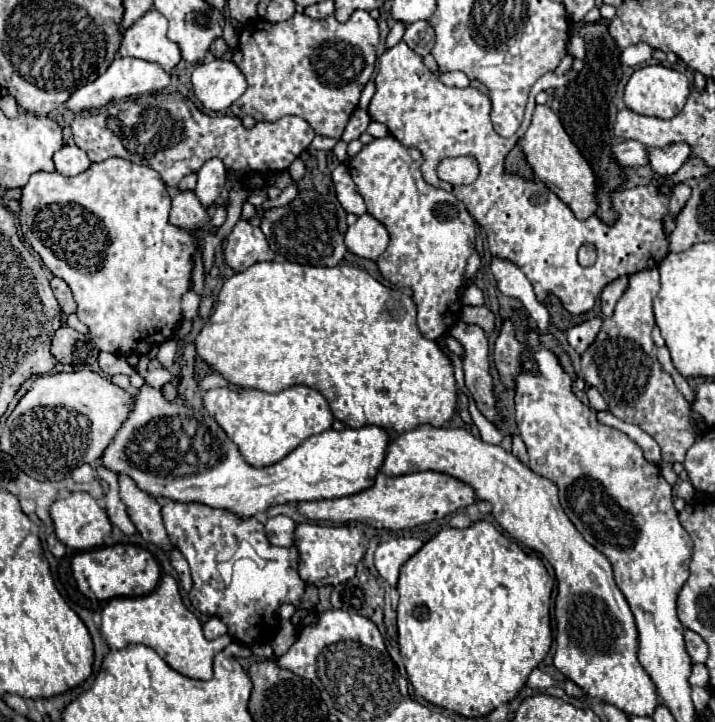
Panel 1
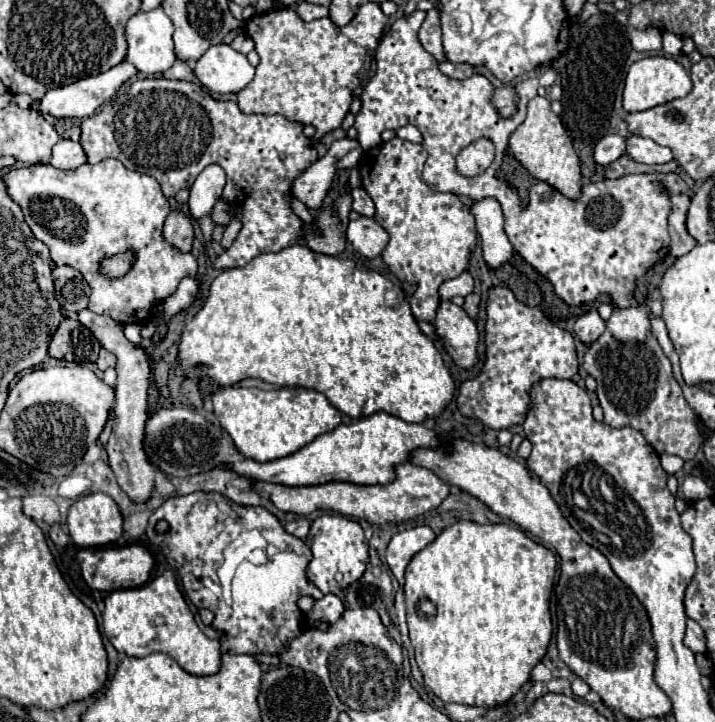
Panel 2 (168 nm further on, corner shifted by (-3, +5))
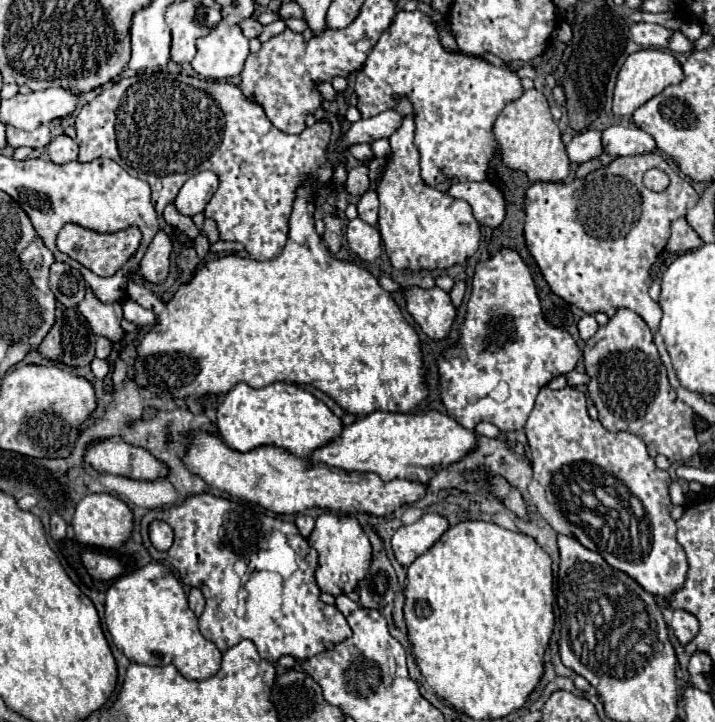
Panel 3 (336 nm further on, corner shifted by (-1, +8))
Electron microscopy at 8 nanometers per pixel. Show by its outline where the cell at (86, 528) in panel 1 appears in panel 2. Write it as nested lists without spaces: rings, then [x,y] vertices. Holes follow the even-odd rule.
[[[91,493],[71,505],[67,527],[79,547],[103,547],[123,535],[123,517],[109,495]]]

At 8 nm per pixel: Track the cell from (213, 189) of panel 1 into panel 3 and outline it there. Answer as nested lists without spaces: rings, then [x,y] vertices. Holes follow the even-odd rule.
[[[199,172],[191,176],[179,190],[175,198],[175,208],[183,216],[195,216],[205,210],[207,202],[215,194],[219,186],[219,178],[213,172]]]

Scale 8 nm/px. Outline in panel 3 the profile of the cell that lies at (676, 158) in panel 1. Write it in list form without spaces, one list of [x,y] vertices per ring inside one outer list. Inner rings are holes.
[[[613,124],[601,132],[601,142],[605,154],[617,158],[617,156],[635,156],[635,154],[647,154],[655,150],[655,140],[639,130],[639,128],[627,128],[621,124]]]

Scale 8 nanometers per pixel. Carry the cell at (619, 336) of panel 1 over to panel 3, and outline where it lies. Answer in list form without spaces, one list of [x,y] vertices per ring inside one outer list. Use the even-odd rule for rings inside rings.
[[[619,310],[607,322],[607,326],[601,326],[597,330],[597,334],[587,340],[587,346],[583,350],[583,358],[585,358],[583,360],[585,370],[591,378],[587,384],[587,394],[599,412],[599,422],[607,430],[613,430],[613,432],[623,430],[623,432],[635,434],[645,442],[651,456],[663,454],[671,462],[687,460],[699,450],[699,444],[695,438],[695,426],[693,426],[693,410],[687,404],[683,404],[677,398],[675,390],[671,388],[671,384],[667,380],[665,366],[659,360],[657,346],[653,344],[653,334],[641,316],[637,316],[631,310]]]

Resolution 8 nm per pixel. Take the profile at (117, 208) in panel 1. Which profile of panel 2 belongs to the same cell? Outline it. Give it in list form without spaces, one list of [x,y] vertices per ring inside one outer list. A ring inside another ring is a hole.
[[[103,159],[95,165],[85,163],[75,171],[61,171],[51,165],[21,167],[9,171],[3,181],[7,185],[9,197],[21,205],[25,221],[31,227],[33,235],[49,247],[55,265],[69,265],[81,271],[87,285],[91,287],[87,309],[91,309],[93,313],[113,317],[121,325],[145,325],[155,317],[155,307],[159,307],[167,297],[177,291],[177,285],[183,277],[197,275],[195,257],[191,253],[181,253],[179,249],[173,249],[173,245],[169,245],[163,237],[163,223],[171,207],[167,197],[161,193],[159,181],[147,173],[131,171],[123,167],[123,163],[117,159]],[[125,251],[131,251],[135,255],[135,261],[127,275],[111,279],[99,273],[101,261],[105,257],[113,257]]]

